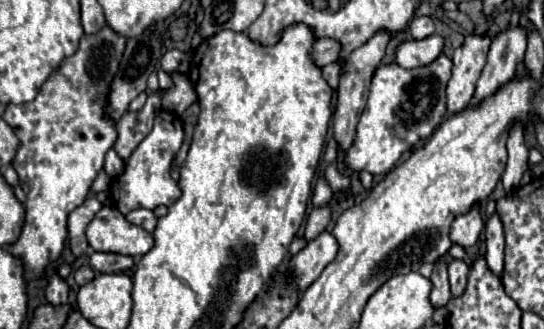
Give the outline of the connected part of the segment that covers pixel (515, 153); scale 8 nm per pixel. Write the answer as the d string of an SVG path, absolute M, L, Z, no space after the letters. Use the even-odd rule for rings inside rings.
M520 120L514 122L510 134L508 134L508 164L502 176L502 184L506 192L512 192L514 188L520 186L520 178L524 174L524 170L528 170L528 148L524 144L524 136L522 136L522 126Z

